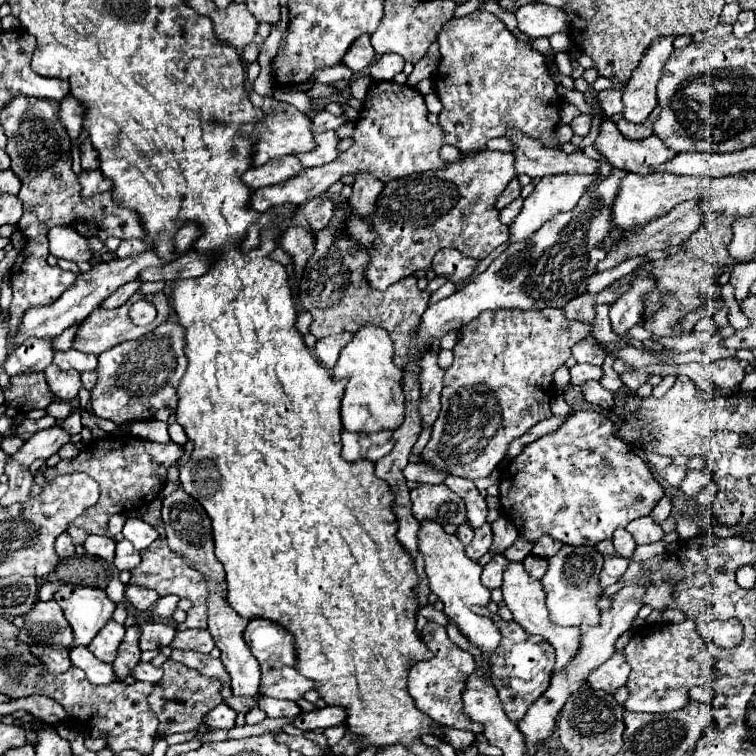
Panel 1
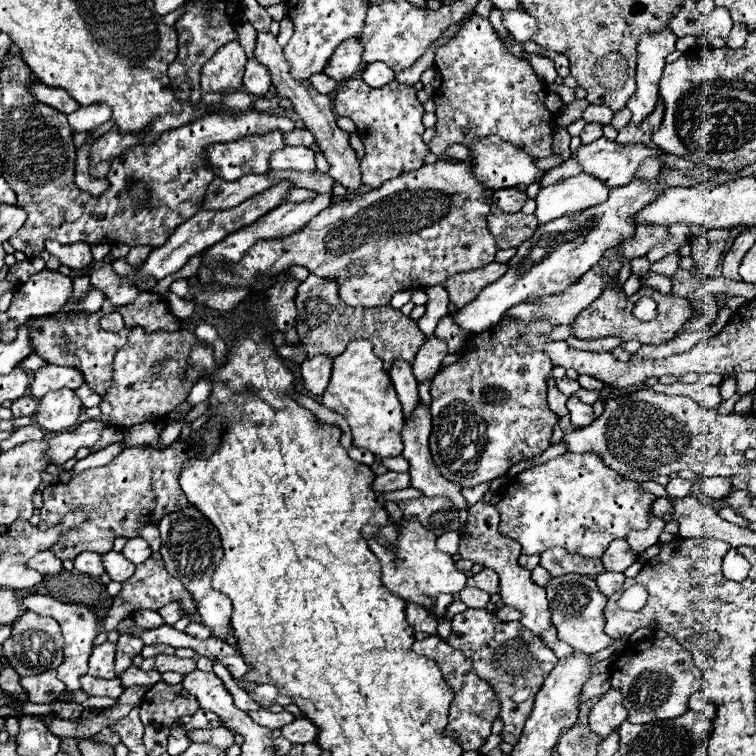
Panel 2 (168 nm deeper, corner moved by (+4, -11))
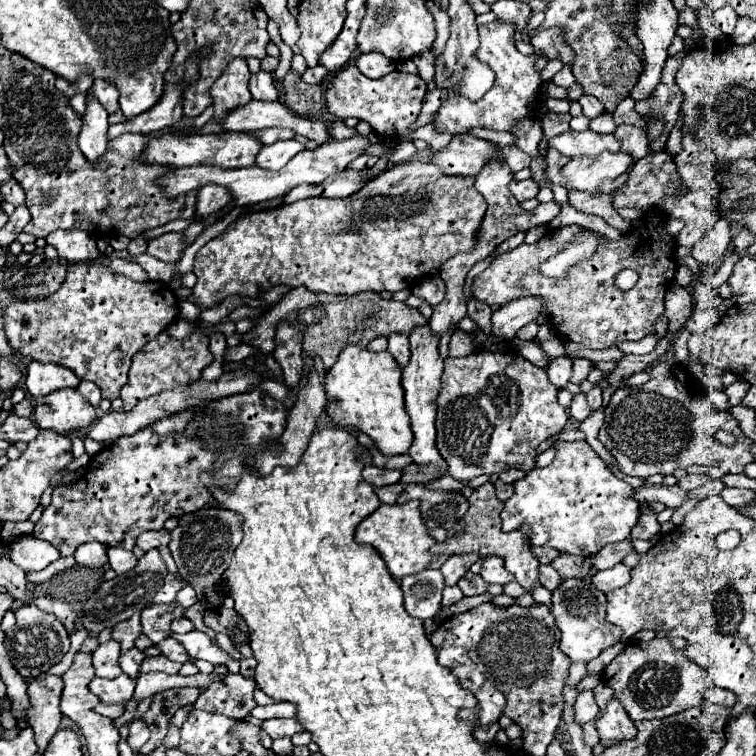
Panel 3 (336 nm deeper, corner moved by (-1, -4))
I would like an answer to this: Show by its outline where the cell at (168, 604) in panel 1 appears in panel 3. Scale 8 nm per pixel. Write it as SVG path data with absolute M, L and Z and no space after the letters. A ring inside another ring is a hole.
M187 585L185 589L181 589L181 591L177 593L177 599L175 599L175 601L187 609L187 607L191 607L193 603L197 603L197 595L195 595L193 587L191 587L191 585Z

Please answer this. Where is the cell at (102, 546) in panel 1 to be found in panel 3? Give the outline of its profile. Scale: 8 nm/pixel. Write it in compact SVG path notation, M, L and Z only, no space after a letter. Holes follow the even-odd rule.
M89 541L89 543L79 545L79 549L75 551L75 561L79 565L87 565L87 567L93 567L93 569L101 569L107 563L107 555L105 555L105 549L103 549L101 543Z

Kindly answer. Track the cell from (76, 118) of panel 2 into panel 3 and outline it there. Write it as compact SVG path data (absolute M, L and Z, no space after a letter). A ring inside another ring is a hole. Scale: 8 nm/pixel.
M95 79L87 95L95 97L107 109L109 115L119 111L119 91L115 89L115 85L111 85L111 83L103 81L103 79Z

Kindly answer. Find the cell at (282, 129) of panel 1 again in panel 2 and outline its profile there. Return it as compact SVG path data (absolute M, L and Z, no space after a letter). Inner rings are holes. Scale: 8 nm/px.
M266 132L244 136L236 142L212 144L208 162L224 180L238 180L246 174L264 174L270 170L272 152L286 148L282 132Z

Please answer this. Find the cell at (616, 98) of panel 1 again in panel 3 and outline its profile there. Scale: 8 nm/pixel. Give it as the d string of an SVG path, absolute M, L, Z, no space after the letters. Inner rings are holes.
M583 95L579 99L579 103L583 107L583 115L589 117L589 119L593 119L593 117L597 117L597 115L603 113L603 105L595 97L591 97L591 95Z

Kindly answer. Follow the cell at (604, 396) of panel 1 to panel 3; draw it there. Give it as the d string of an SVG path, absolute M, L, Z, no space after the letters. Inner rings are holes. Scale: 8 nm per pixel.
M579 393L579 395L573 397L573 403L571 403L571 407L569 407L569 413L571 413L571 417L575 417L577 421L585 421L585 419L591 415L591 409L589 409L587 399L585 399L583 393Z

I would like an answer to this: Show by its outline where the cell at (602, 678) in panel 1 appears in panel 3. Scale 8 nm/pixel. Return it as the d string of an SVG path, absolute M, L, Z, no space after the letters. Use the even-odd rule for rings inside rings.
M611 699L607 705L607 713L603 713L597 719L597 731L601 735L601 743L597 745L599 749L605 749L605 743L621 743L621 741L629 741L631 737L635 737L637 729L631 723L631 719L627 717L625 709L621 707L621 703L617 699Z

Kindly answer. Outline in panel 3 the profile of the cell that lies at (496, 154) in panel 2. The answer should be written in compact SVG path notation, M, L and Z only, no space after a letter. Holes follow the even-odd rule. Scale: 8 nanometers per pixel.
M465 133L453 137L445 149L433 151L429 161L443 167L443 173L475 177L483 169L483 163L495 153L501 153L501 149L495 149L495 145L491 145L489 141Z

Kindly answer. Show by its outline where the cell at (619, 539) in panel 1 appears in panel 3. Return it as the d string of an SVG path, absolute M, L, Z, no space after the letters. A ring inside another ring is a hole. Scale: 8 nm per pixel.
M625 539L625 541L619 541L619 543L609 543L609 545L605 545L599 553L595 553L595 555L591 557L591 565L593 565L595 569L609 569L609 567L621 563L621 559L623 559L629 551L633 551L631 539Z

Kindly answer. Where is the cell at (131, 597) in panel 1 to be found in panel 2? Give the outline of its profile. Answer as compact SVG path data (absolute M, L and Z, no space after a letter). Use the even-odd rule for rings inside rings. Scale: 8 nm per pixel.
M146 608L134 612L132 618L134 618L134 622L136 622L140 628L144 628L144 630L148 630L148 628L158 628L158 626L164 624L164 620L162 620L162 616L160 616L158 612L146 610Z

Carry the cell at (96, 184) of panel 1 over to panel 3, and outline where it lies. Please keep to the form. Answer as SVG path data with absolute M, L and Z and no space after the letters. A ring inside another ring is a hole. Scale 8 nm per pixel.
M87 99L87 109L81 117L83 127L79 133L79 149L89 161L95 161L105 153L107 129L109 129L107 117L109 115L103 109L103 105L99 105L99 101Z

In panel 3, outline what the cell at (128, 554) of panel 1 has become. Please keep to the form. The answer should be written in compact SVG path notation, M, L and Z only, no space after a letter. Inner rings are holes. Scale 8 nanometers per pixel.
M111 547L107 555L109 555L109 565L115 573L125 573L137 565L137 557L133 555L133 551L125 551L123 547Z

